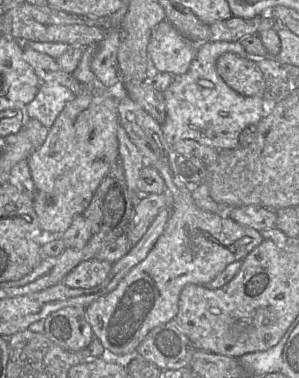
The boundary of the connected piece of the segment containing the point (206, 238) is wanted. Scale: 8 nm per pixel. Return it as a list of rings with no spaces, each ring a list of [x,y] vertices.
[[[123,87],[118,117],[146,164],[154,167],[164,179],[171,208],[165,229],[147,257],[133,267],[112,292],[86,308],[86,319],[107,355],[114,359],[128,359],[135,355],[137,347],[152,329],[175,319],[180,293],[186,285],[210,283],[229,264],[243,261],[264,238],[260,231],[239,224],[228,216],[198,208],[192,196],[192,186],[178,170],[178,155],[167,142],[162,125],[134,102]]]

